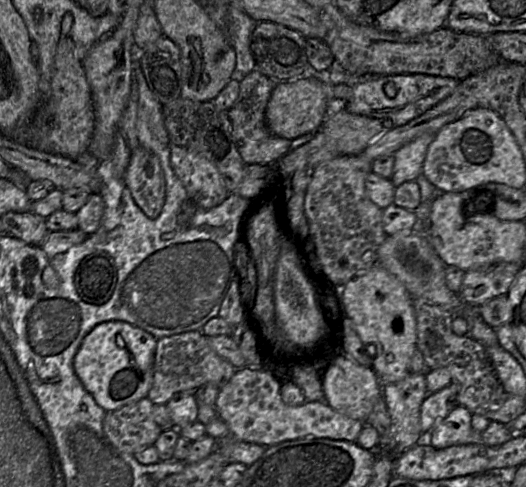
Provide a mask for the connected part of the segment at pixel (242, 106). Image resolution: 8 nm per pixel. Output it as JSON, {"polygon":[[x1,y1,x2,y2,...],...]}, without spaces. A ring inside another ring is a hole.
{"polygon":[[254,70,241,82,239,95,227,112,231,125,231,138,236,145,238,152,246,165,260,164,271,165,277,162,285,154,290,153,310,141,316,132,305,134,294,140,288,140,272,134,266,125,265,110,271,92,277,86,278,81,268,75],[291,145,291,147,288,147]]}

